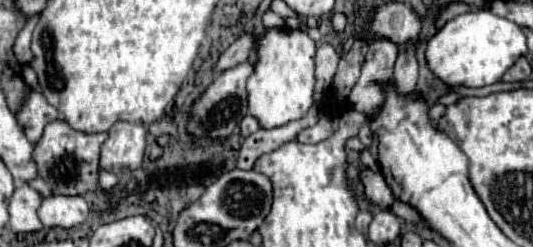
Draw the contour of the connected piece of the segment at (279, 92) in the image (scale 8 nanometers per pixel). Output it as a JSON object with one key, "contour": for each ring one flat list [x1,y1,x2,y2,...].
{"contour":[[268,30,258,38,258,62,254,66,254,74,248,78,248,114,254,116,262,128,278,128,308,114,314,104,314,52,316,42,302,30]]}

